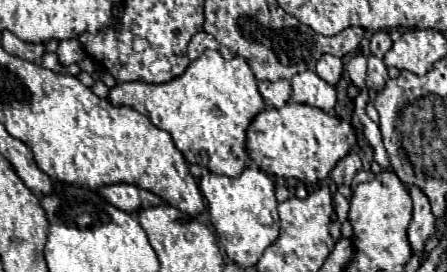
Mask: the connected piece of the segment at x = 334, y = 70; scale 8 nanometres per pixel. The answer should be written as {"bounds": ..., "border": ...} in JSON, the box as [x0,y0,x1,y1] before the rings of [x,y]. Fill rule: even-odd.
{"bounds":[316,54,342,86],"border":[[[324,54],[316,64],[316,74],[320,74],[320,78],[324,78],[328,84],[334,86],[342,74],[342,60],[336,56]]]}

